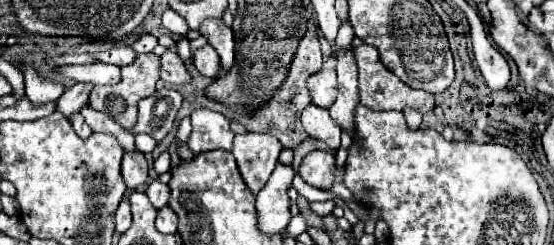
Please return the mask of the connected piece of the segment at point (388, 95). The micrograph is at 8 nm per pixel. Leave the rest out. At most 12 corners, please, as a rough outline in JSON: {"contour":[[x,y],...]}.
{"contour":[[367,43],[355,47],[359,95],[373,111],[427,113],[431,93],[411,89]]}

